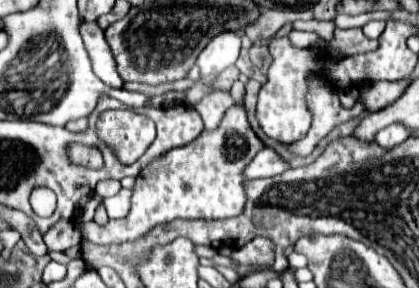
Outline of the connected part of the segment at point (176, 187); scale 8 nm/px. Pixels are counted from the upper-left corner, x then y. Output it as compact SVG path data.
M232 107L218 129L202 131L192 143L172 149L156 159L136 177L132 209L128 217L98 225L94 221L80 223L82 235L92 243L124 243L138 239L158 223L174 219L226 219L242 213L246 195L242 191L242 167L262 149L262 141L248 125L244 107Z

